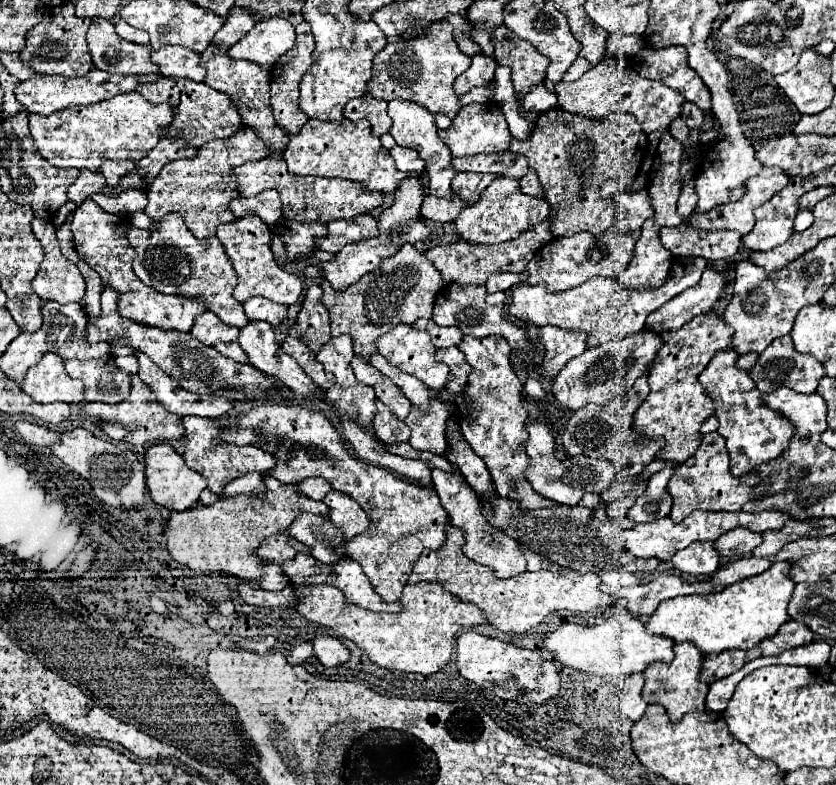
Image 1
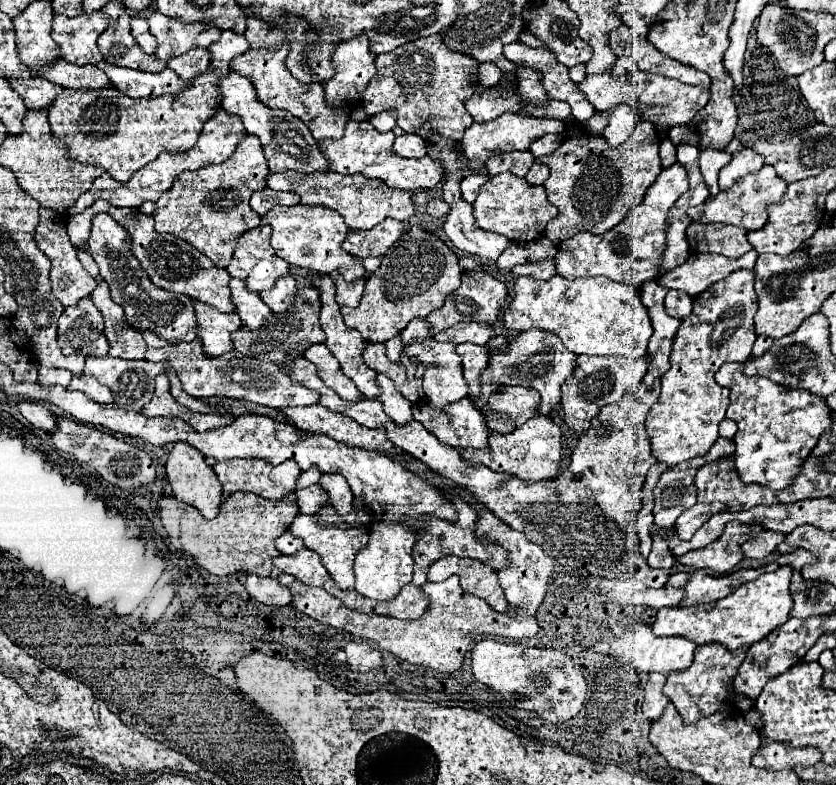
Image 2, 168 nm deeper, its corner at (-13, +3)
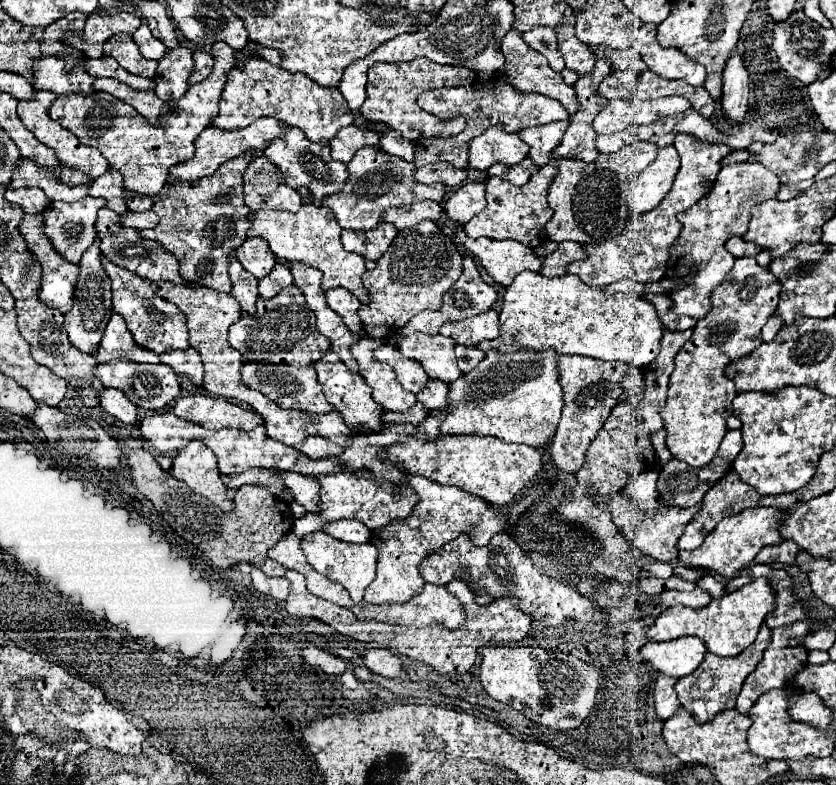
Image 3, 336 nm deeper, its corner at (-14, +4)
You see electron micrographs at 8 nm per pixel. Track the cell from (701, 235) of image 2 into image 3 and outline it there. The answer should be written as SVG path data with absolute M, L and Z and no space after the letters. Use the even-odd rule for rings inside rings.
M731 236L731 240L725 242L725 248L729 254L733 254L735 258L743 258L743 256L755 256L759 254L759 246L755 246L753 242L743 240L741 236Z

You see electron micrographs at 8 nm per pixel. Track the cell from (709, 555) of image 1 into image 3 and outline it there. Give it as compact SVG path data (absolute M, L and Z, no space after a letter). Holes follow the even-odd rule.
M745 508L739 514L723 518L697 550L679 552L679 560L689 568L703 568L717 572L723 578L733 578L739 570L753 562L753 558L763 546L779 544L783 540L777 530L781 516L783 510L777 508Z

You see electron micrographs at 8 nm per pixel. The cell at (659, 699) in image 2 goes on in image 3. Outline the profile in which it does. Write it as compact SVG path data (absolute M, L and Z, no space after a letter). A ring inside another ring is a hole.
M659 674L657 682L655 682L655 690L653 690L653 698L655 698L655 714L661 720L667 720L675 714L675 710L681 706L677 700L677 694L673 690L675 686L675 678Z

